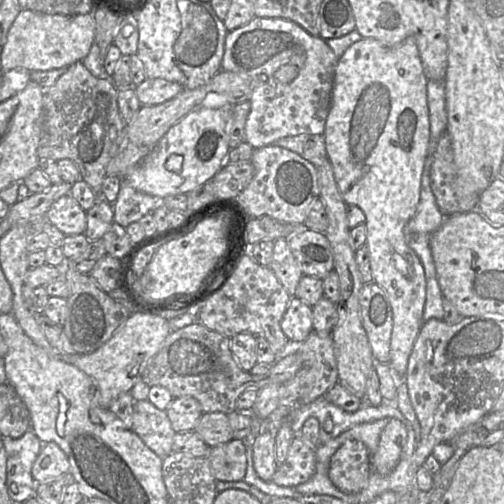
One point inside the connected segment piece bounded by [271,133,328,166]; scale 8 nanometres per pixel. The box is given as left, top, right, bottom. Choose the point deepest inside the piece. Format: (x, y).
(311, 147)

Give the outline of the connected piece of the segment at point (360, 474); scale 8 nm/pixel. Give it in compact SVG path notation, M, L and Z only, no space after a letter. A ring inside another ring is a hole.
M359 440L345 441L331 457L328 476L344 493L363 490L368 484L370 473L370 453Z

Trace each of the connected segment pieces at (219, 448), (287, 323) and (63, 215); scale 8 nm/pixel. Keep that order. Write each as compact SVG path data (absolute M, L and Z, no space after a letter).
M241 440L230 441L211 447L208 461L216 480L243 481L247 470L246 447Z
M291 296L280 323L289 340L303 342L313 331L311 306L296 296Z
M69 194L55 201L45 217L66 236L84 234L87 228L86 211Z

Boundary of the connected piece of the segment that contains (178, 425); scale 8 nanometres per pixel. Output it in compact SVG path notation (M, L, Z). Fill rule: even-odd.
M191 396L173 398L165 411L176 433L195 430L204 413L200 403Z

